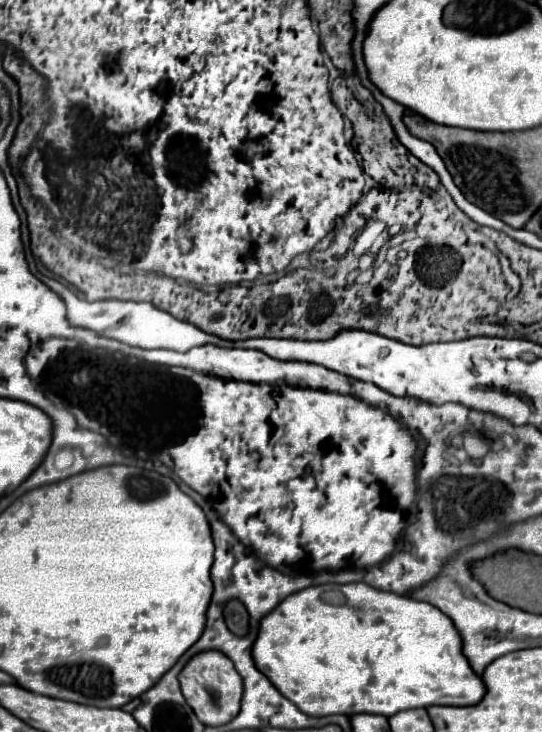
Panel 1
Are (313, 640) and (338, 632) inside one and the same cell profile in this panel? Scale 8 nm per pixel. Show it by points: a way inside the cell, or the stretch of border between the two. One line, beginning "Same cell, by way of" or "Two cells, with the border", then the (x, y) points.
Same cell, by way of (315, 641), (318, 634), (323, 622)

